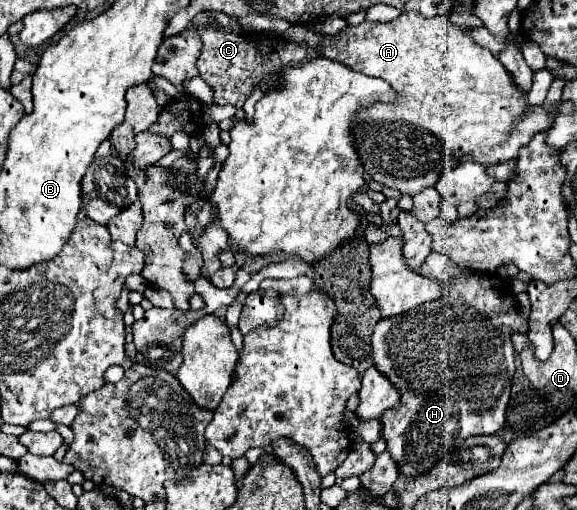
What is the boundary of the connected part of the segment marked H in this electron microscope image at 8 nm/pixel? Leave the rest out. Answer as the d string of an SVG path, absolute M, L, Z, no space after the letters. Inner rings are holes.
M432 252L418 269L424 277L438 279L444 285L442 297L416 311L398 315L396 319L378 321L372 333L372 359L374 365L400 389L400 401L384 411L382 437L388 443L388 453L396 461L402 475L422 475L444 451L452 451L472 435L492 435L504 427L502 401L504 389L510 389L514 377L514 347L510 337L514 333L528 333L528 319L518 313L516 295L510 281L482 273L468 271L446 255Z

